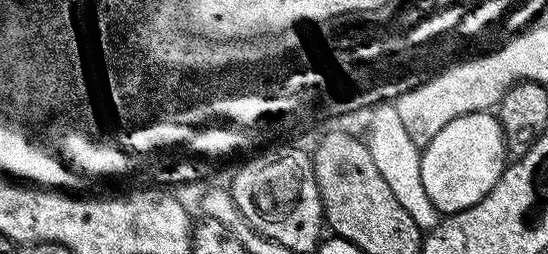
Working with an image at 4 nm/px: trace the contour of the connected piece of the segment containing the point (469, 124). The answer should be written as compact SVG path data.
M491 111L462 114L462 118L454 118L454 122L446 122L429 144L423 145L420 154L422 166L422 186L426 186L426 194L430 194L430 202L442 214L461 212L474 206L498 182L506 167L506 149L504 135L500 123Z

